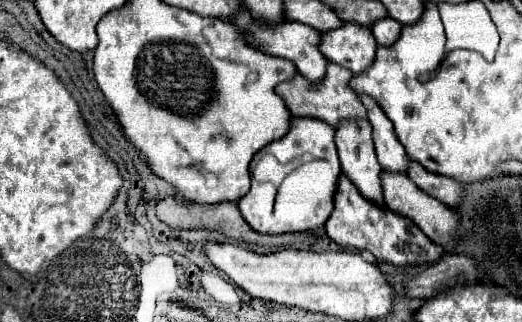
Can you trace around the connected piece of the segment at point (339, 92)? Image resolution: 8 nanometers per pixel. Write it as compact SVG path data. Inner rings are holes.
M330 62L326 70L326 78L320 84L310 84L302 74L298 74L294 80L278 84L276 92L286 100L288 110L294 116L300 118L318 118L322 122L328 122L332 126L338 126L342 120L364 120L366 118L366 108L360 102L360 98L354 94L354 90L348 86L352 78L352 72Z

